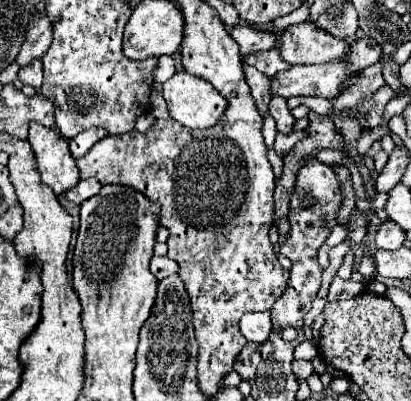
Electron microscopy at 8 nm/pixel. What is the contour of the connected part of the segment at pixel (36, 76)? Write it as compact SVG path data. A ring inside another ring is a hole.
M34 58L28 66L20 68L18 78L22 80L22 84L30 84L30 86L34 86L38 90L40 84L42 84L42 60Z

